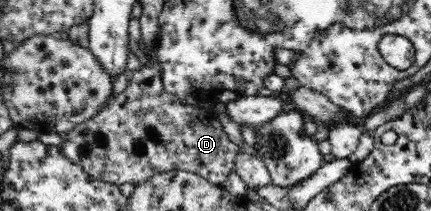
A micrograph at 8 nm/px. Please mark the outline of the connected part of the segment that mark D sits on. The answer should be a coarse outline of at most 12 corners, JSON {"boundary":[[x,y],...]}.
{"boundary":[[150,66],[58,145],[118,186],[171,170],[223,185],[240,146]]}

